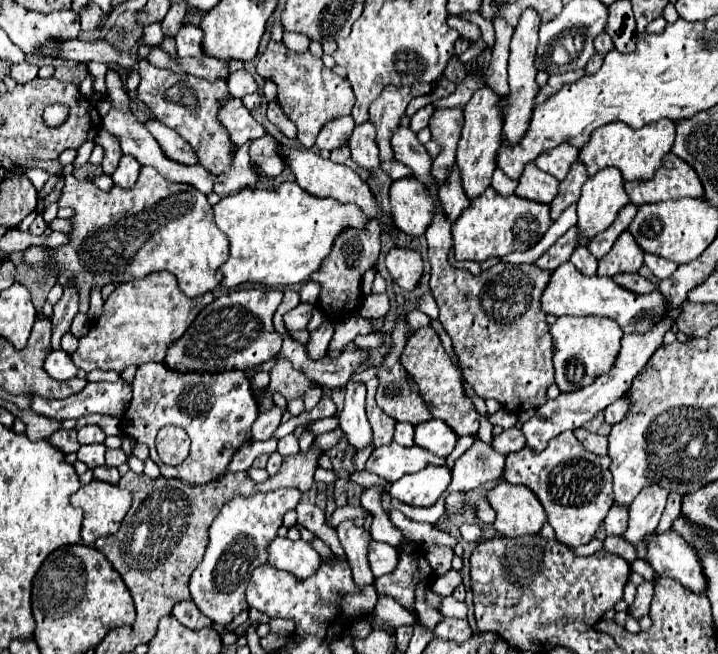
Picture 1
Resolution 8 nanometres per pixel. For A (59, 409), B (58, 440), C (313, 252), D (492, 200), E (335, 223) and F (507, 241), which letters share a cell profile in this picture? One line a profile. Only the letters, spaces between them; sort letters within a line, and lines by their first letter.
A
B
C E
D F

